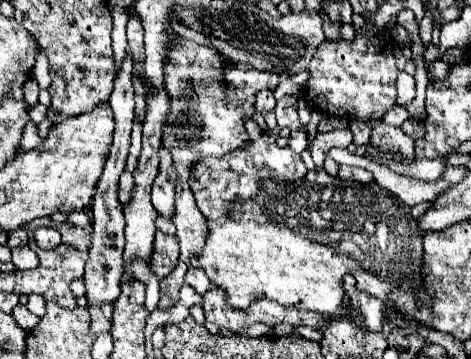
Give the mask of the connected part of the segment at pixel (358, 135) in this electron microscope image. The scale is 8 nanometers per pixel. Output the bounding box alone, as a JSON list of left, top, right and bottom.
[349,119,371,148]

